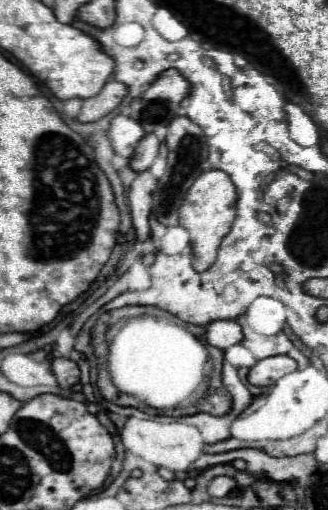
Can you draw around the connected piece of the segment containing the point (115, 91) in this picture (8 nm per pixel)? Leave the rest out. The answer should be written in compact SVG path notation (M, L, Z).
M110 80L104 84L104 88L100 90L100 94L86 98L82 112L78 114L76 120L80 122L96 122L100 118L104 118L106 114L110 114L128 94L128 86L118 82L118 80Z

